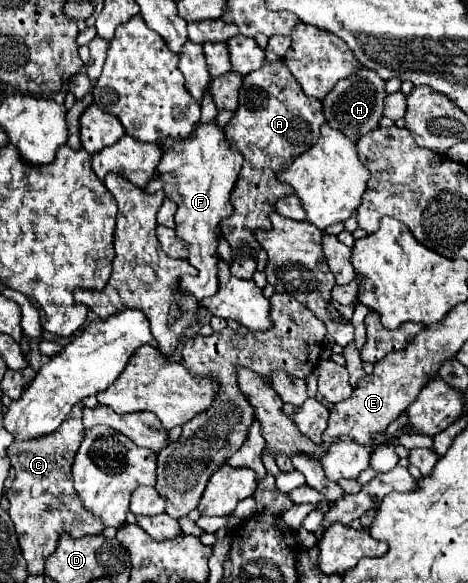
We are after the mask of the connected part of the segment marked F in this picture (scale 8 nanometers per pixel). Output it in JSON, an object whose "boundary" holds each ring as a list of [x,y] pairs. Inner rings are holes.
{"boundary":[[[213,123],[209,125],[197,125],[197,137],[185,139],[179,143],[173,143],[171,149],[167,149],[165,157],[161,157],[155,177],[145,187],[145,193],[161,189],[167,199],[177,203],[177,223],[183,227],[191,227],[191,233],[177,233],[179,239],[187,243],[189,257],[187,261],[197,267],[197,275],[191,279],[181,279],[181,291],[191,293],[197,297],[197,301],[203,301],[203,297],[209,297],[217,293],[217,225],[223,217],[233,213],[233,205],[229,201],[229,195],[235,187],[235,181],[241,171],[243,157],[241,153],[229,149],[229,143],[225,141],[225,133]]]}

